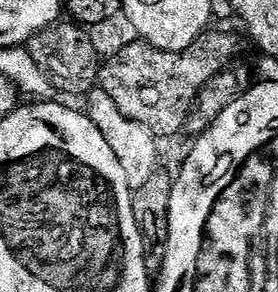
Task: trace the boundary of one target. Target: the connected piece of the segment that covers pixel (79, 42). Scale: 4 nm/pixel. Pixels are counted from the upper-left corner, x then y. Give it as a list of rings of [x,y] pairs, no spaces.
[[[57,22],[48,28],[34,33],[28,39],[26,50],[30,58],[46,74],[46,78],[51,82],[53,89],[57,93],[65,92],[68,96],[80,96],[93,91],[97,87],[102,67],[102,55],[96,49],[96,44],[92,41],[92,36],[87,27],[75,22]]]

